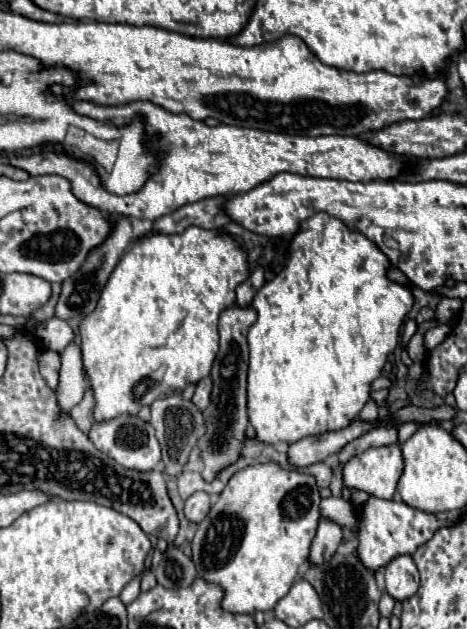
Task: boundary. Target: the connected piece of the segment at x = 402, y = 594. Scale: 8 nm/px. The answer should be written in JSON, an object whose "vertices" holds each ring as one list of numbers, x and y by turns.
{"vertices":[[410,554,396,556,386,564,386,592,396,600,406,600,416,594,420,574]]}

